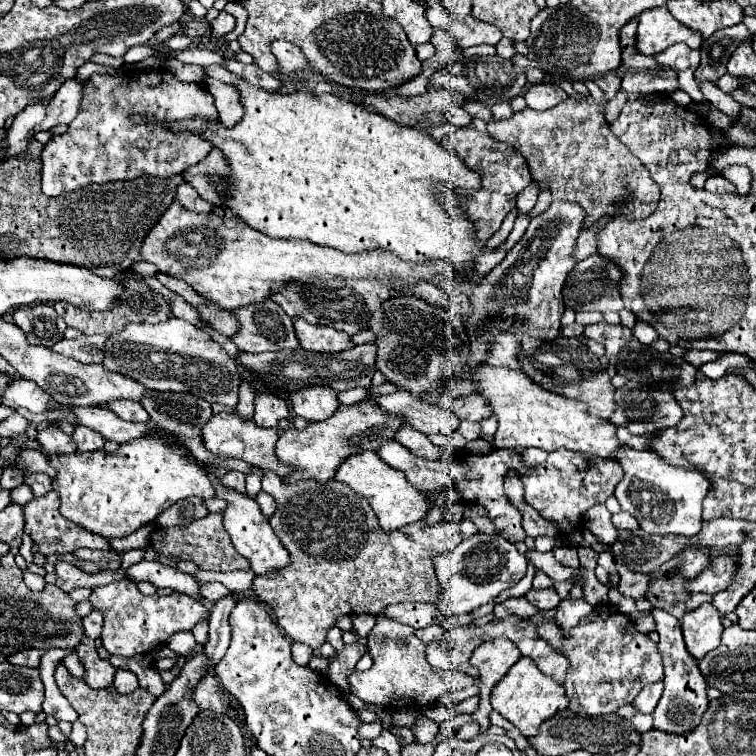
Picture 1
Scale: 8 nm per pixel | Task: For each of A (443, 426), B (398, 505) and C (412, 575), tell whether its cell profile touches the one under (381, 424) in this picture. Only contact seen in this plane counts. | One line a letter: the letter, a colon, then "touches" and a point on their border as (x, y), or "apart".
A: touches (390, 413)
B: touches (350, 456)
C: touches (307, 478)

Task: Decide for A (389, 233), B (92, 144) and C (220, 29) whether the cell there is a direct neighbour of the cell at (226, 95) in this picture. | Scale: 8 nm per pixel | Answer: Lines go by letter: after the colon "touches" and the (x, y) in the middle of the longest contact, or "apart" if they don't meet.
A: touches (241, 106)
B: touches (213, 100)
C: apart

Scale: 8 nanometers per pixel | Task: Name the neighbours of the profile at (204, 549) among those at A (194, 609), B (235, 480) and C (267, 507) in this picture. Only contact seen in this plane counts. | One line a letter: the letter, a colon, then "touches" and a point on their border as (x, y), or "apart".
A: apart
B: apart
C: apart

